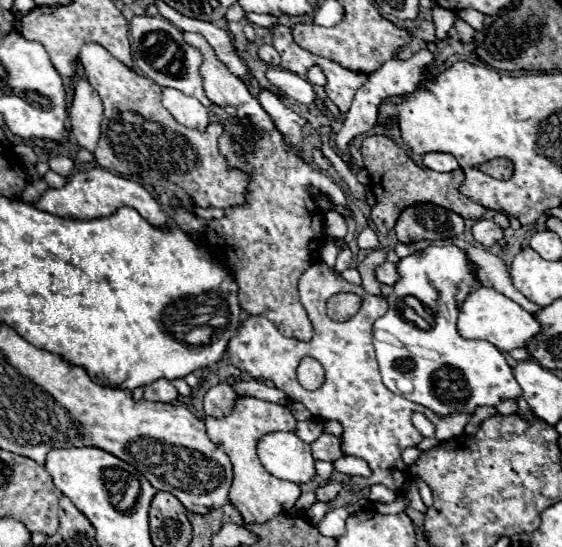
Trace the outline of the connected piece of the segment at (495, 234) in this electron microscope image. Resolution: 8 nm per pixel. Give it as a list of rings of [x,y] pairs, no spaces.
[[[480,219],[474,227],[472,227],[472,235],[476,241],[480,241],[482,245],[494,245],[502,239],[502,229],[498,223],[494,223],[492,219]]]

